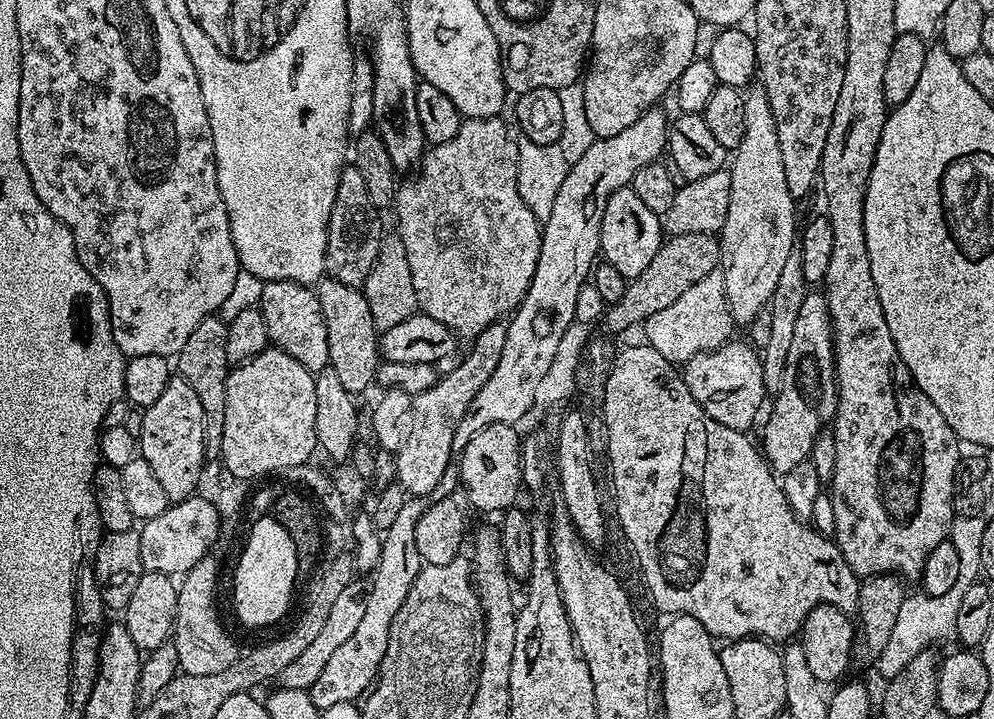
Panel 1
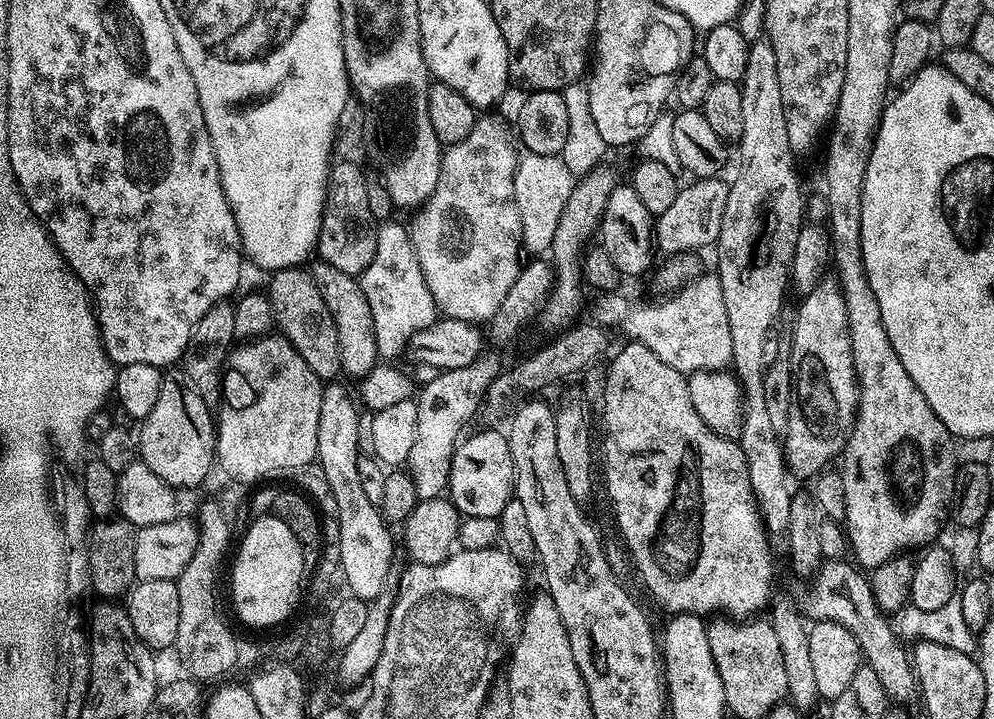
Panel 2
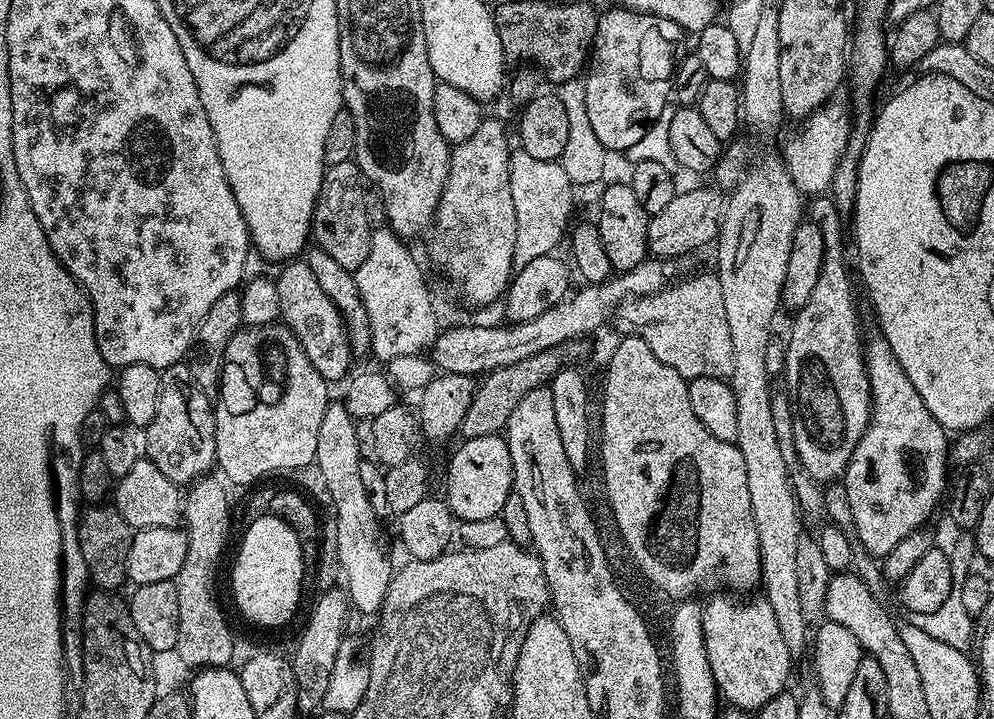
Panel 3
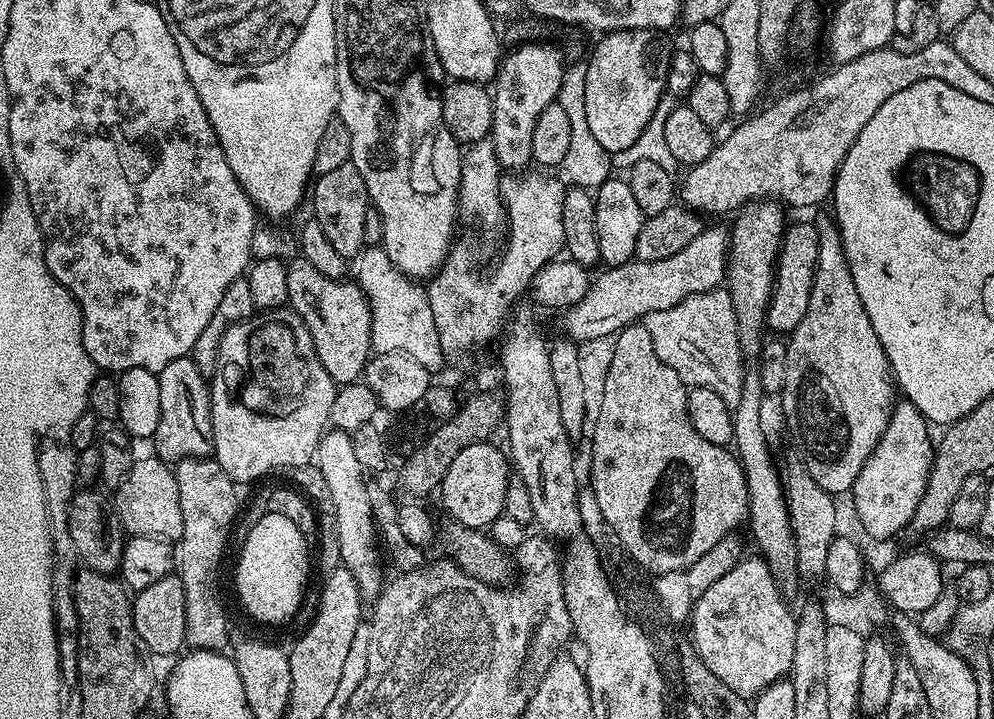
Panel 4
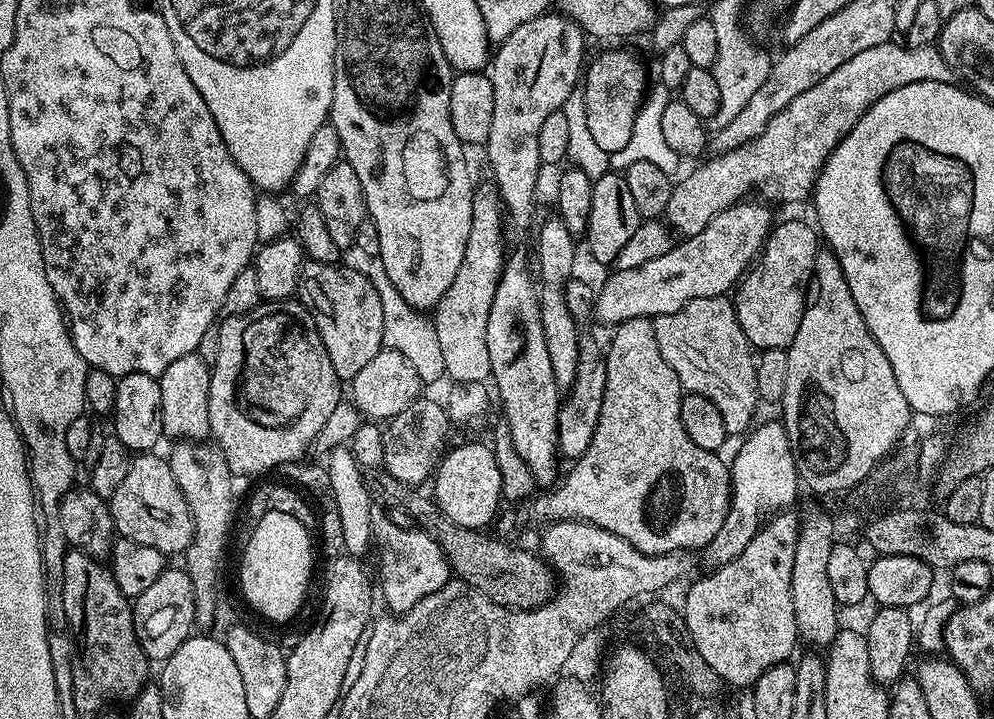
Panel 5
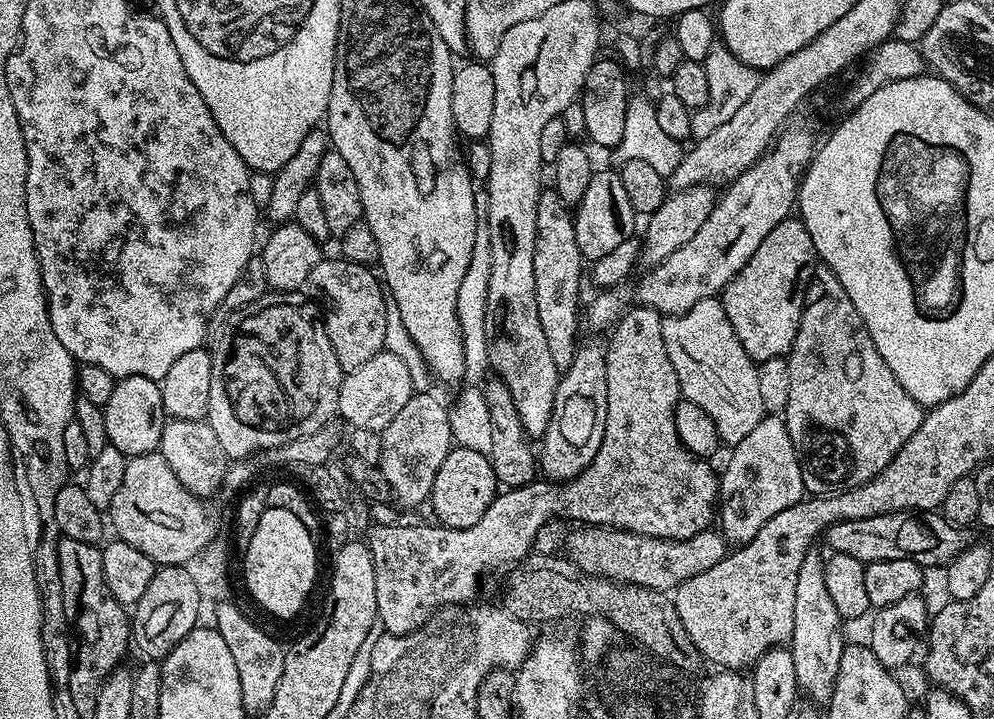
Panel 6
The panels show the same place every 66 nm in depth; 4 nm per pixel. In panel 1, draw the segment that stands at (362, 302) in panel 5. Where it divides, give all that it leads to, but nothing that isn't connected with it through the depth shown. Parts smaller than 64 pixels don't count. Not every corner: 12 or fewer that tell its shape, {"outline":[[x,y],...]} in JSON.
{"outline":[[270,280],[258,305],[271,347],[328,368],[315,291]]}

